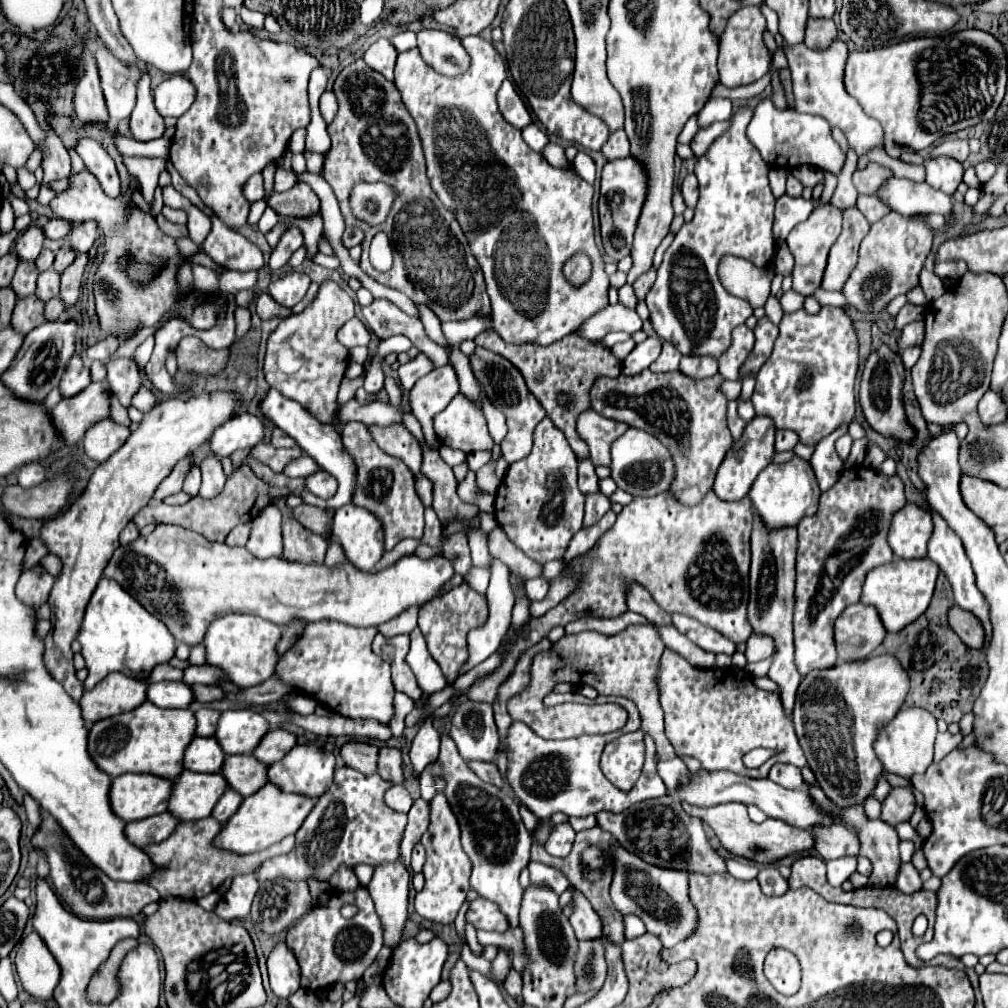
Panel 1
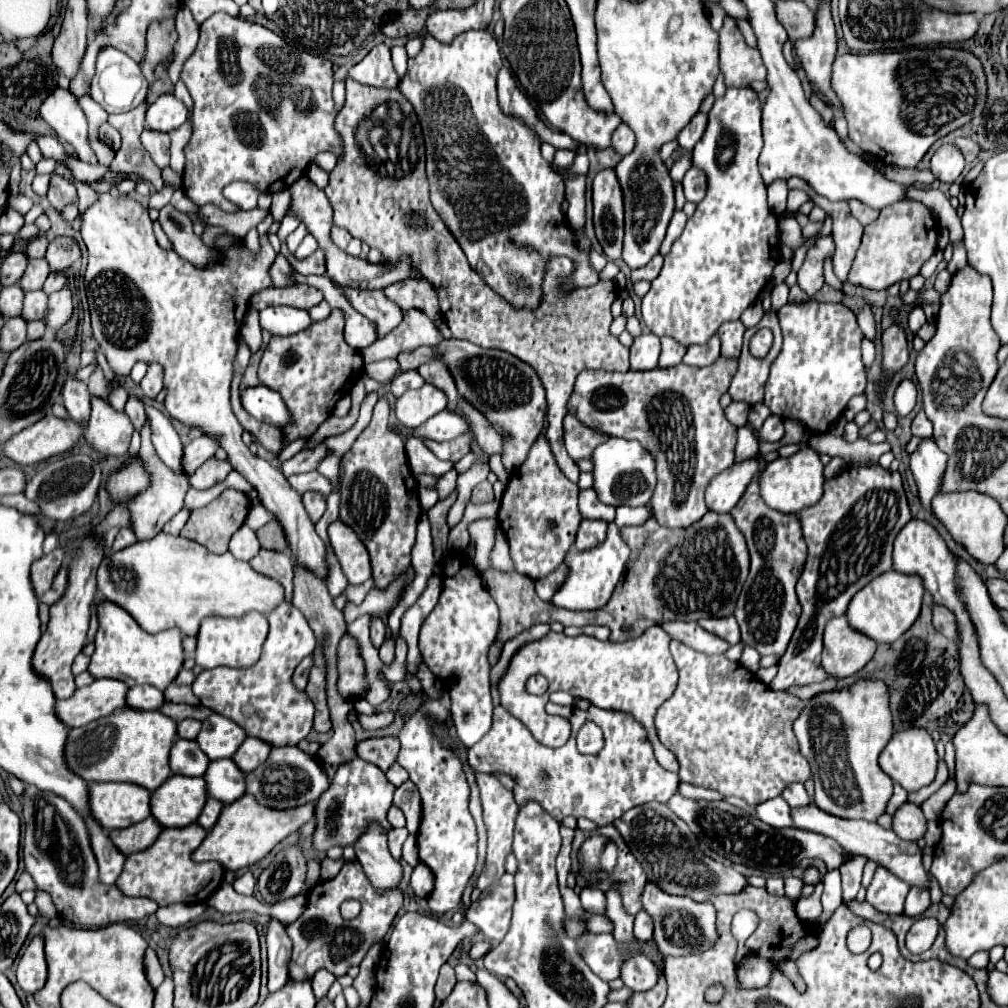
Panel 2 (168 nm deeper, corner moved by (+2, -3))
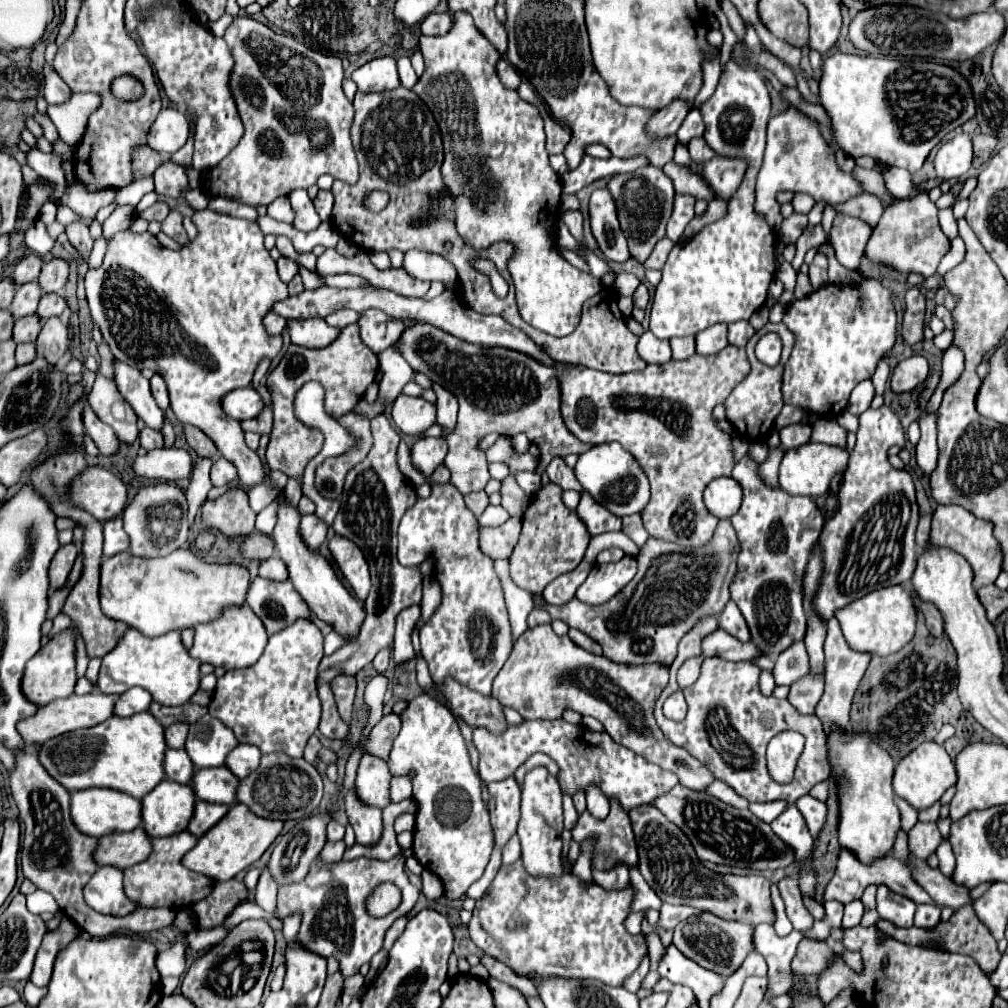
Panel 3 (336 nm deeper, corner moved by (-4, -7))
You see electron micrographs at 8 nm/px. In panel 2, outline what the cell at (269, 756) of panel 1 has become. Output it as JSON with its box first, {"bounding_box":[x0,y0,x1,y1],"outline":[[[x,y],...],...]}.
{"bounding_box":[233,737,273,773],"outline":[[[247,737],[241,745],[241,749],[237,749],[237,755],[233,755],[233,761],[237,763],[237,767],[241,767],[241,771],[249,773],[257,765],[261,765],[261,761],[265,761],[265,757],[269,757],[271,749],[273,747],[267,741],[261,741],[257,737]]]}

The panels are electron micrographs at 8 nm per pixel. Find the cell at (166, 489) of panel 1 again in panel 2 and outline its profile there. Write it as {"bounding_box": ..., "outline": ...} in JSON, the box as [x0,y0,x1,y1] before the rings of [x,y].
{"bounding_box":[127,429,189,539],"outline":[[[151,429],[141,431],[141,457],[145,459],[145,465],[149,465],[149,473],[151,477],[151,487],[147,491],[143,491],[141,495],[137,495],[135,499],[131,499],[127,503],[127,509],[131,511],[131,523],[133,523],[133,531],[137,535],[137,539],[151,539],[155,537],[161,527],[183,507],[183,499],[185,493],[189,489],[189,481],[177,473],[173,473],[159,457],[157,453],[153,453],[153,443],[151,443]]]}

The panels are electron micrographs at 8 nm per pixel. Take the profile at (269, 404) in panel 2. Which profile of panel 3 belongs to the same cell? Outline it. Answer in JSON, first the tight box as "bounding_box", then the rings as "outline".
{"bounding_box":[223,387,263,421],"outline":[[[253,387],[233,389],[233,393],[227,393],[227,397],[223,397],[223,411],[237,421],[257,417],[261,409],[263,409],[263,399]]]}

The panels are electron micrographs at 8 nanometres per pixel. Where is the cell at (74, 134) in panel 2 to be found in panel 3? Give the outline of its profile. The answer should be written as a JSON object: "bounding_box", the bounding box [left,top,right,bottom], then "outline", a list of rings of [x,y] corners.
{"bounding_box":[43,63,71,103],"outline":[[[45,63],[45,67],[43,67],[43,85],[45,85],[47,103],[63,103],[71,97],[69,87],[65,85],[65,81],[55,73],[55,69],[49,63]]]}

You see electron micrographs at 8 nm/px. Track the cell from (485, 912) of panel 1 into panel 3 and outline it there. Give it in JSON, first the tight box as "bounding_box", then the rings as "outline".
{"bounding_box":[469,855,647,987],"outline":[[[563,855],[563,873],[559,877],[535,879],[525,873],[521,859],[509,867],[503,865],[493,883],[487,887],[487,893],[477,899],[473,917],[469,921],[469,935],[483,953],[505,963],[521,977],[527,977],[527,973],[533,971],[543,977],[595,979],[611,987],[621,987],[647,955],[645,935],[631,935],[625,929],[625,919],[631,913],[635,891],[631,885],[625,889],[607,891],[595,881],[581,881],[571,869],[573,865],[567,855]]]}

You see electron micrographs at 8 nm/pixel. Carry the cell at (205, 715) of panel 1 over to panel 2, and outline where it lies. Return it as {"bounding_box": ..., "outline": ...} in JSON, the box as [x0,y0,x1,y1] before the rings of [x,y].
{"bounding_box":[179,719,201,739],"outline":[[[183,719],[183,721],[179,721],[179,737],[195,739],[197,731],[201,731],[201,721],[197,721],[197,719]]]}

